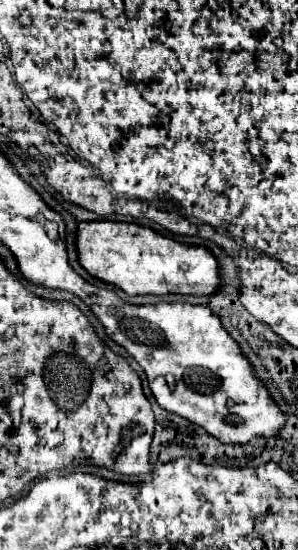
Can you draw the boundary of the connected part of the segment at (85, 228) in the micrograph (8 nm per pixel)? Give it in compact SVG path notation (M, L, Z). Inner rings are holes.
M107 220L81 222L77 250L79 262L89 274L119 286L127 296L213 296L221 288L221 268L209 248L181 244L147 226Z

